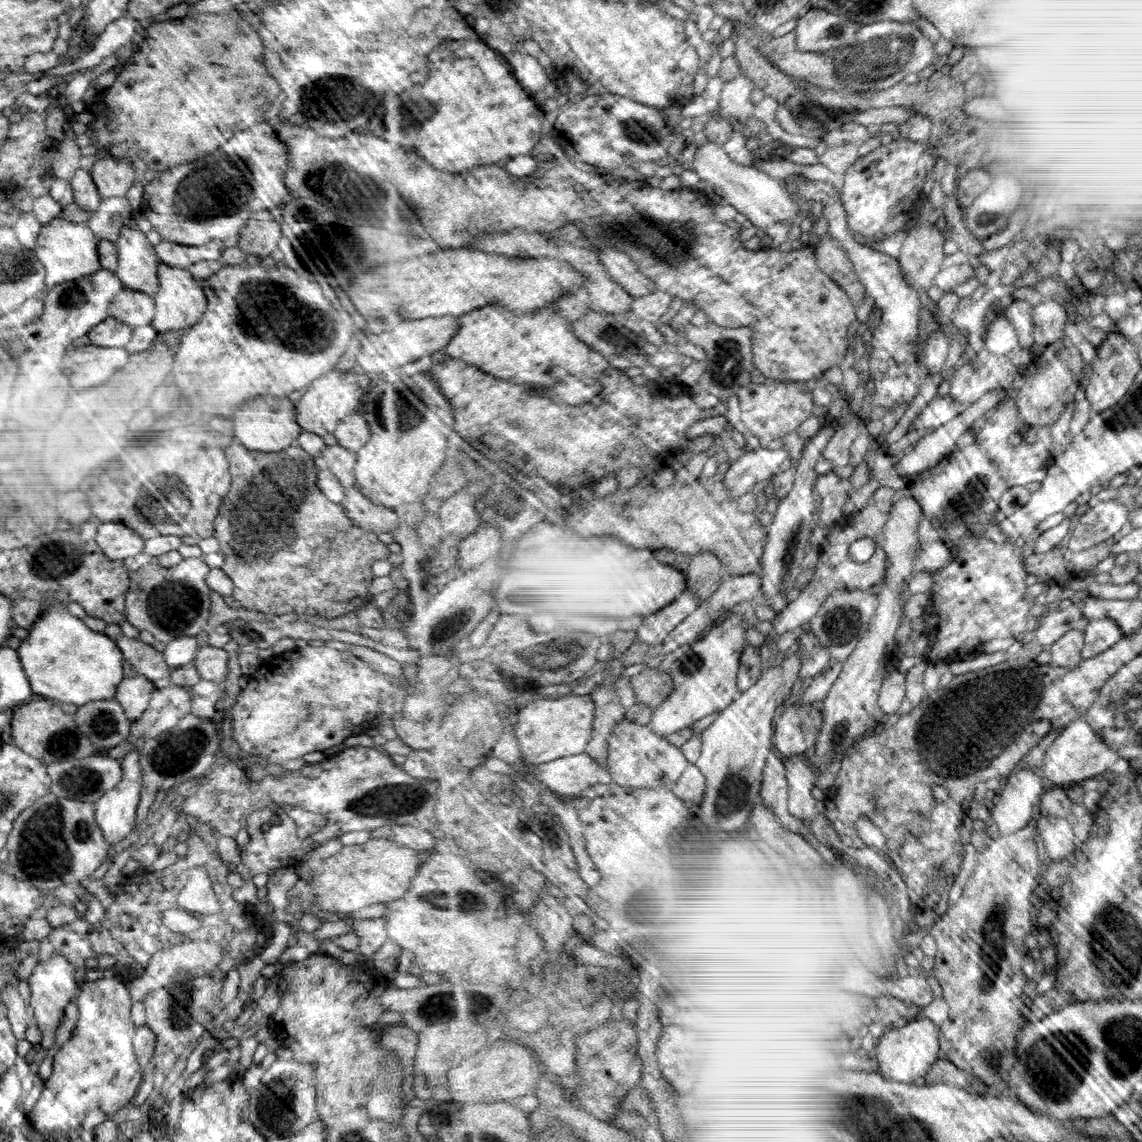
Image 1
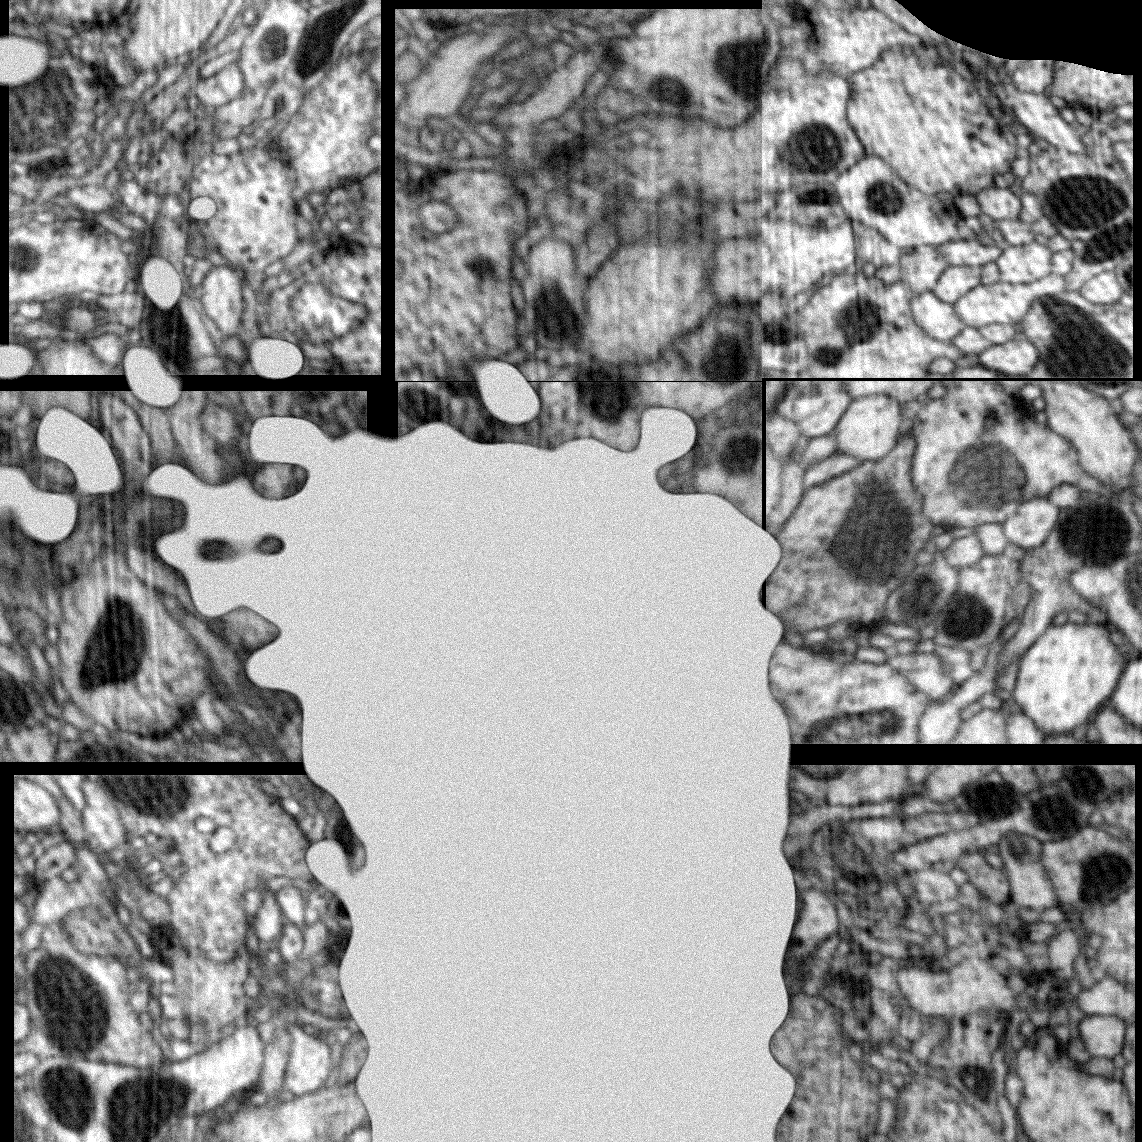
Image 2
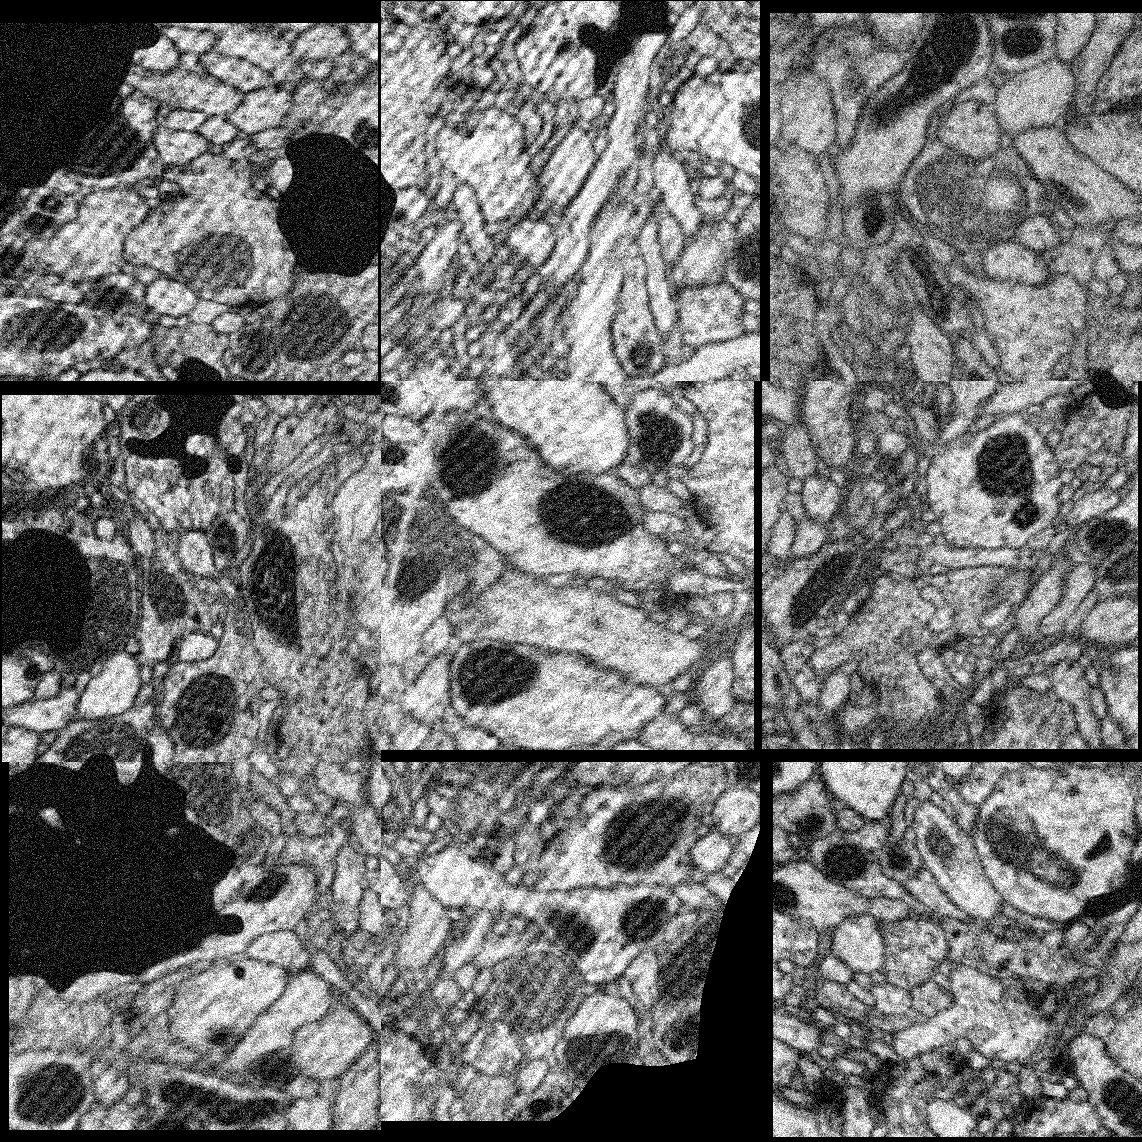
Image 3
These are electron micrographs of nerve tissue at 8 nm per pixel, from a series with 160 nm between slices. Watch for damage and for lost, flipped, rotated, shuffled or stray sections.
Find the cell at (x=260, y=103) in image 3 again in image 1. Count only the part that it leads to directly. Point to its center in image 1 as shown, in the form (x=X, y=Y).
(x=179, y=301)

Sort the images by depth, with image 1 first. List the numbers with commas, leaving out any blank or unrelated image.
1, 2, 3

